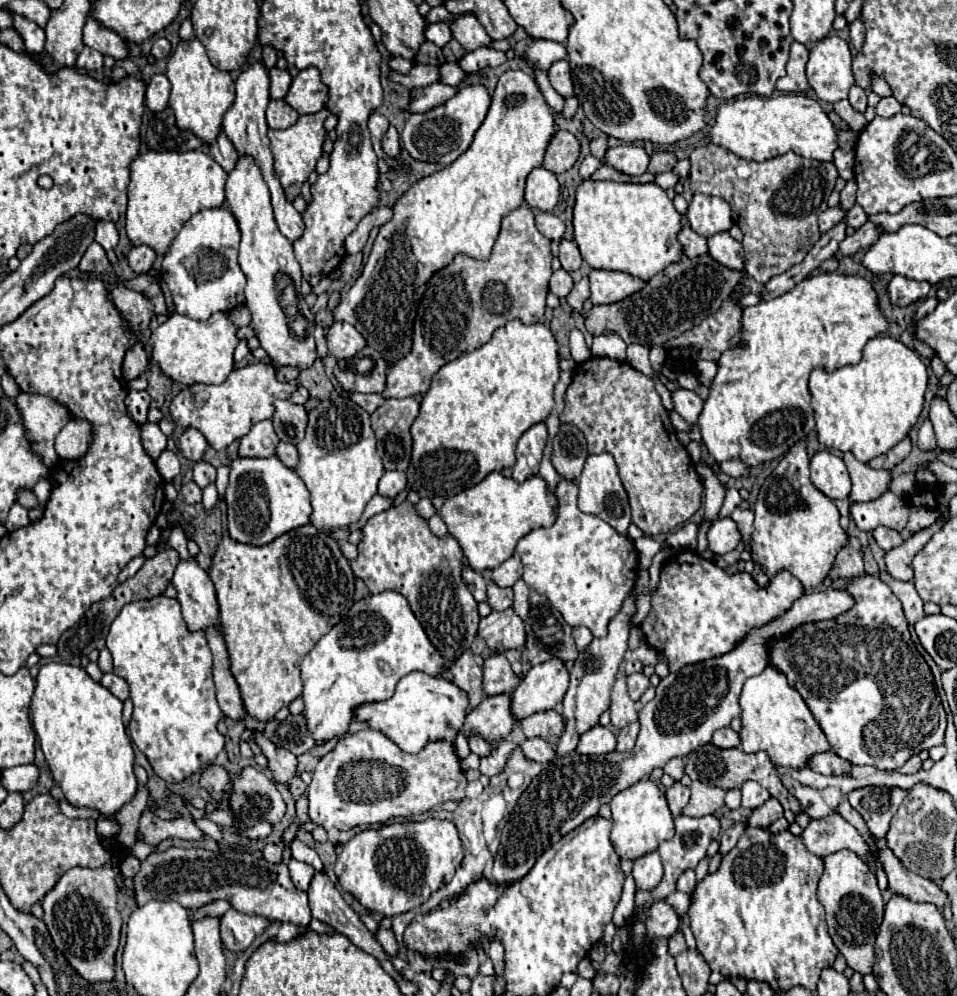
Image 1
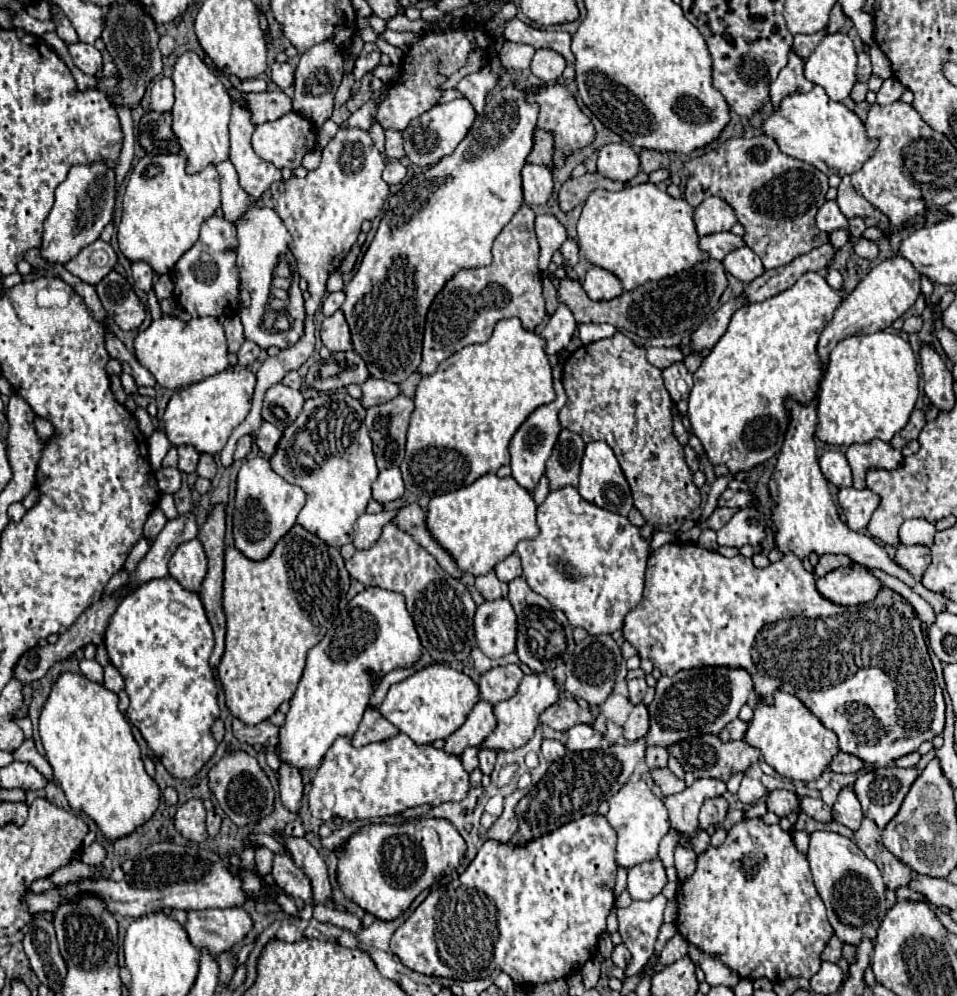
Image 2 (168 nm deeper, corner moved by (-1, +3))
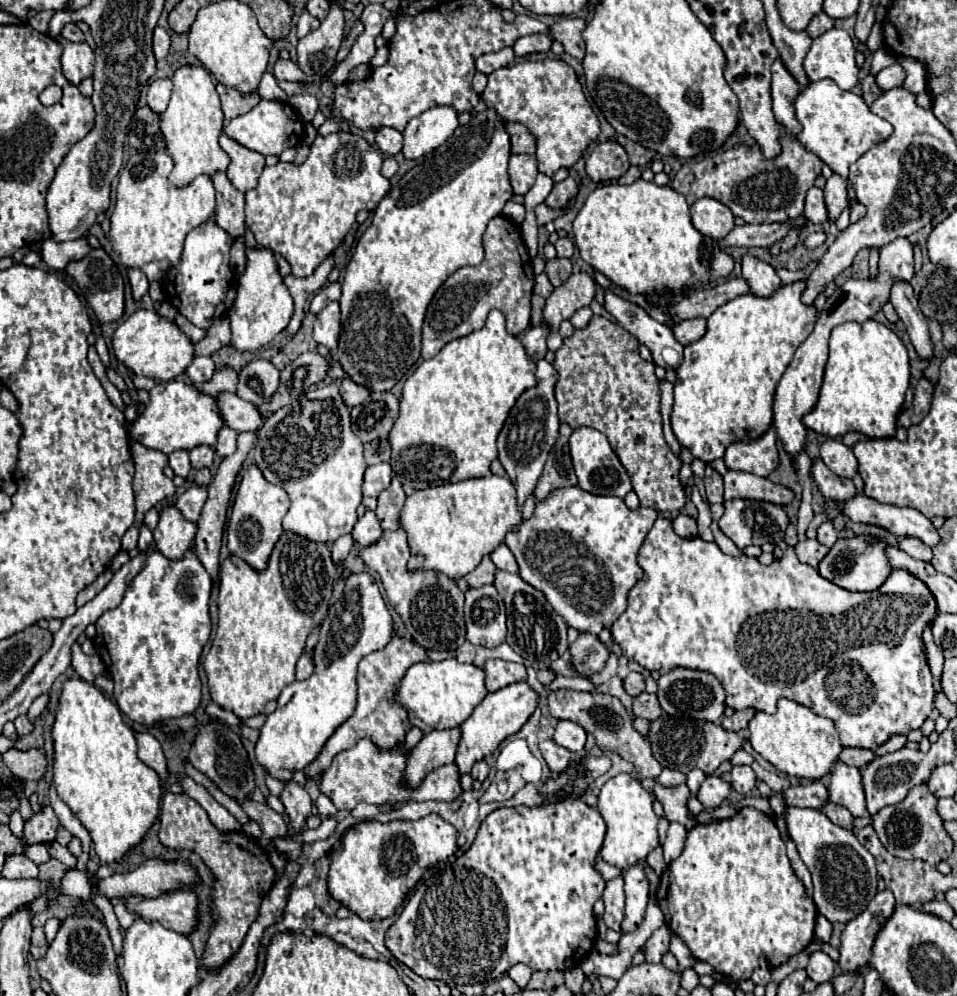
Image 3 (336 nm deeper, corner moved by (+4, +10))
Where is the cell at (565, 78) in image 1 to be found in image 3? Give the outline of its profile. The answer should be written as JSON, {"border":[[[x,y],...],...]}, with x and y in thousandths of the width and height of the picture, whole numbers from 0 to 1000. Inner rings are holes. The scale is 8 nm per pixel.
{"border":[[[567,33],[542,37],[536,45],[536,51],[538,51],[540,57],[549,57],[549,55],[555,55],[555,53],[569,53],[574,49],[576,49],[576,39]]]}

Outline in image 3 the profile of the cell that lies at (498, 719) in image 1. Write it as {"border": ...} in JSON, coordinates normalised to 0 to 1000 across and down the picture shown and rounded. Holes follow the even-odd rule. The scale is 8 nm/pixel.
{"border":[[[465,732],[465,734],[450,734],[446,736],[429,754],[425,760],[425,770],[421,774],[421,784],[429,792],[438,790],[440,784],[450,776],[452,772],[473,766],[475,754],[480,748],[482,734]]]}

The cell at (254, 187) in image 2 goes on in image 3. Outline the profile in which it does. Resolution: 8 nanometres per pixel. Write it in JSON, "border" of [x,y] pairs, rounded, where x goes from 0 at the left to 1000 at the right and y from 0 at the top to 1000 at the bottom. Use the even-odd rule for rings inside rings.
{"border":[[[231,134],[229,144],[231,144],[231,150],[241,160],[241,166],[237,170],[239,182],[252,194],[258,194],[258,192],[266,190],[269,182],[271,182],[271,176],[273,176],[273,172],[277,168],[277,158],[271,156],[271,154],[266,154],[266,152],[262,152],[262,150],[256,150],[248,142],[239,140],[235,134]]]}

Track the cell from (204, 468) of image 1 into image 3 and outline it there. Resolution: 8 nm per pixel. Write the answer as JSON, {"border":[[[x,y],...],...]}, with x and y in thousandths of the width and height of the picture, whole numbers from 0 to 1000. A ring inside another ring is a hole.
{"border":[[[208,447],[204,451],[197,453],[197,461],[202,471],[210,471],[210,469],[220,469],[223,467],[223,451],[216,447]]]}

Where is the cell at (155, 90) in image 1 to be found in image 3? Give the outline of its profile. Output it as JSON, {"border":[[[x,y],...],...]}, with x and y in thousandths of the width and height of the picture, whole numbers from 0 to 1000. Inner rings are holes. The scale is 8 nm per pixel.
{"border":[[[162,79],[156,85],[154,105],[160,109],[160,113],[168,115],[175,109],[175,103],[177,103],[177,97],[179,97],[179,89],[181,89],[179,79]]]}

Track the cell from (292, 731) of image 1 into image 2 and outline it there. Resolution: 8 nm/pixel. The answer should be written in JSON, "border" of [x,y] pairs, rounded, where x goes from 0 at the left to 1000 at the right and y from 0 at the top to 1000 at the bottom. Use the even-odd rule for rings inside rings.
{"border":[[[247,723],[242,725],[242,733],[245,733],[245,739],[251,743],[251,745],[259,745],[259,747],[274,747],[276,751],[288,751],[290,749],[290,735],[293,731],[286,729],[282,723],[276,723],[268,729],[257,729],[253,723]]]}

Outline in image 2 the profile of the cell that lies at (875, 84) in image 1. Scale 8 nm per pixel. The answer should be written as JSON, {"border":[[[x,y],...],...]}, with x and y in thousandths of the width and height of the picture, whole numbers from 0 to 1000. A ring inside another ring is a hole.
{"border":[[[907,48],[907,54],[909,54],[909,62],[911,62],[911,72],[917,78],[928,80],[932,76],[932,70],[930,70],[930,60],[926,60],[924,52],[922,50],[909,50]]]}

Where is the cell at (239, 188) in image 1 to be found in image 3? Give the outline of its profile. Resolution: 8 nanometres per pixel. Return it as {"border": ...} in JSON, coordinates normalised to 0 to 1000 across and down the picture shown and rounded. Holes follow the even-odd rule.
{"border":[[[258,250],[258,270],[250,280],[248,298],[243,304],[241,322],[241,348],[246,352],[266,352],[277,348],[289,334],[294,334],[306,316],[306,300],[300,288],[294,284],[294,276],[289,274],[289,264],[285,260],[283,250]]]}

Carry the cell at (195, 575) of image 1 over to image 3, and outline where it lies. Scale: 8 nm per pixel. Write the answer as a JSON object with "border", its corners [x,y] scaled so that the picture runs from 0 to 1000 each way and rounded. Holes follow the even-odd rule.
{"border":[[[177,505],[168,511],[166,525],[160,531],[162,549],[177,561],[189,561],[191,555],[200,551],[204,533],[204,525],[195,523],[183,505]]]}

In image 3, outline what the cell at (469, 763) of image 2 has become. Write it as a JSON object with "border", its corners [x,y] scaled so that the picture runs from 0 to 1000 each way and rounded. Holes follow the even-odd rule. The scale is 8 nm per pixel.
{"border":[[[542,684],[540,688],[530,688],[528,692],[521,692],[517,696],[509,696],[509,700],[494,712],[494,716],[480,730],[482,742],[475,758],[475,768],[480,778],[490,776],[496,764],[505,764],[513,760],[528,740],[540,736],[559,714],[561,702],[563,702],[561,696],[549,684]]]}

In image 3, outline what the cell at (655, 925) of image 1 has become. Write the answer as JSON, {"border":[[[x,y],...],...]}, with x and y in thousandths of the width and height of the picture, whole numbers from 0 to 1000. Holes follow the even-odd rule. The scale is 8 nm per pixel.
{"border":[[[651,878],[634,885],[632,893],[628,897],[628,903],[632,907],[630,925],[636,933],[643,933],[643,935],[647,935],[647,931],[649,931],[649,921],[651,921],[651,913],[653,913],[653,896],[650,884]]]}

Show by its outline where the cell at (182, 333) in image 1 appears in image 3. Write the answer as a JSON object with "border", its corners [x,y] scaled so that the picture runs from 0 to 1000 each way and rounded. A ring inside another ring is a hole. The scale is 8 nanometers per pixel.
{"border":[[[143,310],[120,330],[116,340],[116,352],[122,362],[126,362],[141,377],[152,377],[162,383],[179,383],[185,377],[191,377],[202,362],[202,346],[187,332],[187,328],[181,322],[164,316],[162,312],[152,310]]]}

